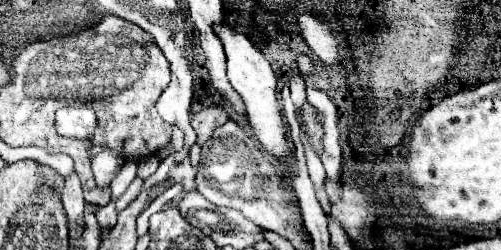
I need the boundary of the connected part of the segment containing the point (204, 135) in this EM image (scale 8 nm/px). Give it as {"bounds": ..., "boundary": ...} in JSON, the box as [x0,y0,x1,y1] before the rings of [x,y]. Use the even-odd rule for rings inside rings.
{"bounds":[191,104,229,144],"boundary":[[[217,104],[207,106],[207,108],[203,108],[201,112],[193,114],[191,126],[193,126],[195,132],[197,132],[197,142],[203,144],[205,140],[209,140],[211,134],[213,134],[219,126],[223,126],[227,120],[229,120],[229,114],[225,112],[223,106],[217,106]]]}

